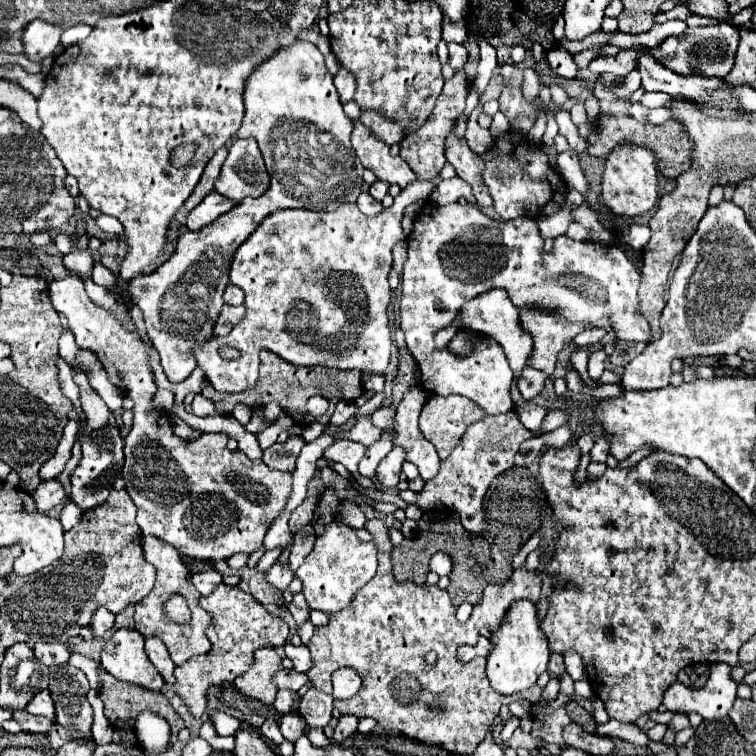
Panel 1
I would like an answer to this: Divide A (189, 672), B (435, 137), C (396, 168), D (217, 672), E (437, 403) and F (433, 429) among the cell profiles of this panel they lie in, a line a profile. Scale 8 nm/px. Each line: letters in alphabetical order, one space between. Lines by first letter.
A D
B
C
E F

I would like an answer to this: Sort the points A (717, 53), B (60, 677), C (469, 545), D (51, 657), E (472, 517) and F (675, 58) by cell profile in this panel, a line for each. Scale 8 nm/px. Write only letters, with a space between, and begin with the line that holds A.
A F
B
C
D
E

